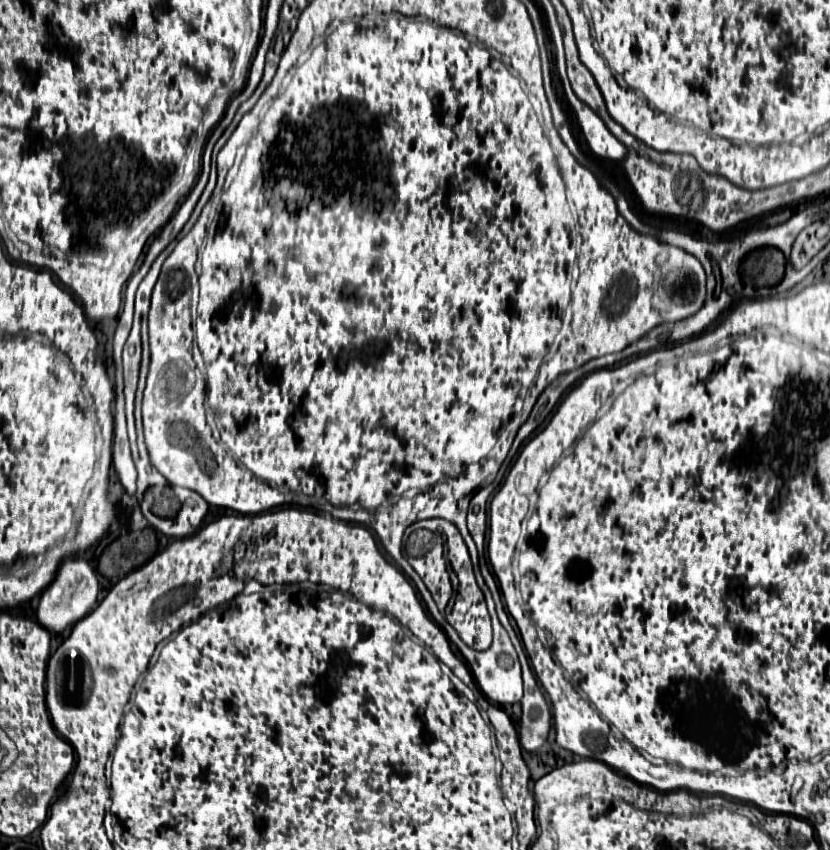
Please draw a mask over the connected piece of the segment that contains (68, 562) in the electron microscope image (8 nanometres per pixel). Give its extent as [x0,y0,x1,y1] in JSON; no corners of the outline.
[38,557,100,633]

